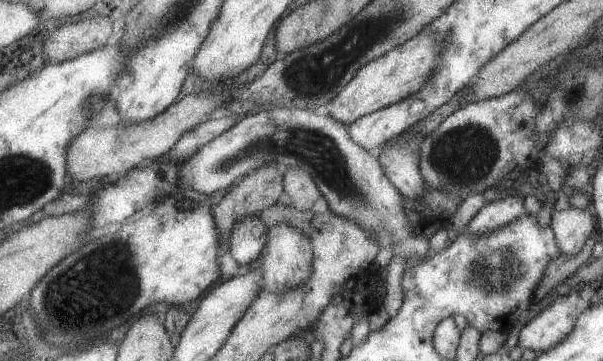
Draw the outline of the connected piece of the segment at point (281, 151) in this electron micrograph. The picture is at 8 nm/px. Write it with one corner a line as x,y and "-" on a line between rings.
273,108
256,114
249,114
239,120
231,129
217,136
212,142
199,148
191,159
183,162
178,169
178,190
191,189
203,195
211,195
235,185
245,176
268,164
278,164
281,168
298,167
307,171
317,182
319,189
327,199
329,209
338,216
359,224
380,247
390,247
393,257
401,256
409,261
409,267
421,260
432,257
429,238
416,231
411,223
406,197
387,177
384,165
377,153
361,147
350,134
349,128
333,116
319,116
307,108

